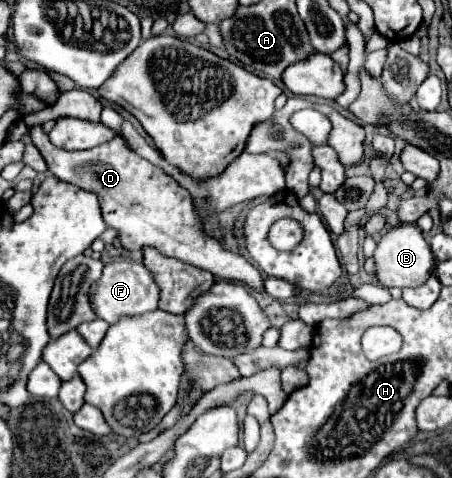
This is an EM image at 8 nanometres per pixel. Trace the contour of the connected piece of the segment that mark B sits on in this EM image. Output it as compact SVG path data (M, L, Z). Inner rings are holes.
M399 224L399 226L389 228L379 238L377 248L373 252L373 260L375 260L375 278L385 288L391 288L391 286L417 288L429 278L429 274L435 266L435 258L429 248L429 242L423 238L421 230L415 224Z

